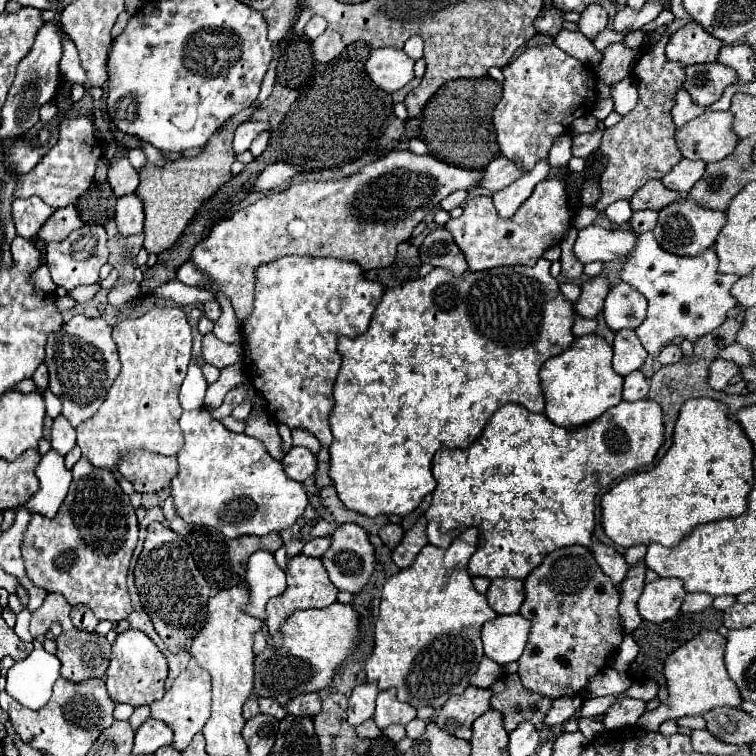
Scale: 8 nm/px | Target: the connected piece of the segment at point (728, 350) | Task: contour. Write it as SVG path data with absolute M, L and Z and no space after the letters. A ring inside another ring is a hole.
M737 342L723 348L718 355L718 358L734 361L740 366L749 366L753 362L750 353Z

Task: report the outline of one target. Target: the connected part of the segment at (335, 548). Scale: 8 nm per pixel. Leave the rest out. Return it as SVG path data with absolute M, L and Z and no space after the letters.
M344 524L330 534L330 540L332 540L332 546L322 556L322 564L328 570L332 584L336 588L348 590L348 592L362 590L362 586L368 582L368 578L374 570L374 546L368 540L368 532L364 532L356 524Z

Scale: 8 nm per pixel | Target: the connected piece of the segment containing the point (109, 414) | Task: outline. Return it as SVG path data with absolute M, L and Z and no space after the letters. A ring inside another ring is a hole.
M154 308L148 314L124 320L114 326L114 342L120 352L122 372L110 388L98 412L82 422L78 432L78 446L94 466L116 470L116 460L128 450L148 450L162 456L176 456L184 434L178 426L182 414L178 402L180 382L188 370L192 352L190 324L182 308Z

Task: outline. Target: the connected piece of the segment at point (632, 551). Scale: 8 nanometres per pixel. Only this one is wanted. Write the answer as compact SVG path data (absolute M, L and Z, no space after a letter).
M640 544L640 546L632 546L632 548L628 548L624 558L626 558L626 562L628 562L628 564L636 564L636 562L644 560L644 556L646 556L646 546L644 546L644 544Z

